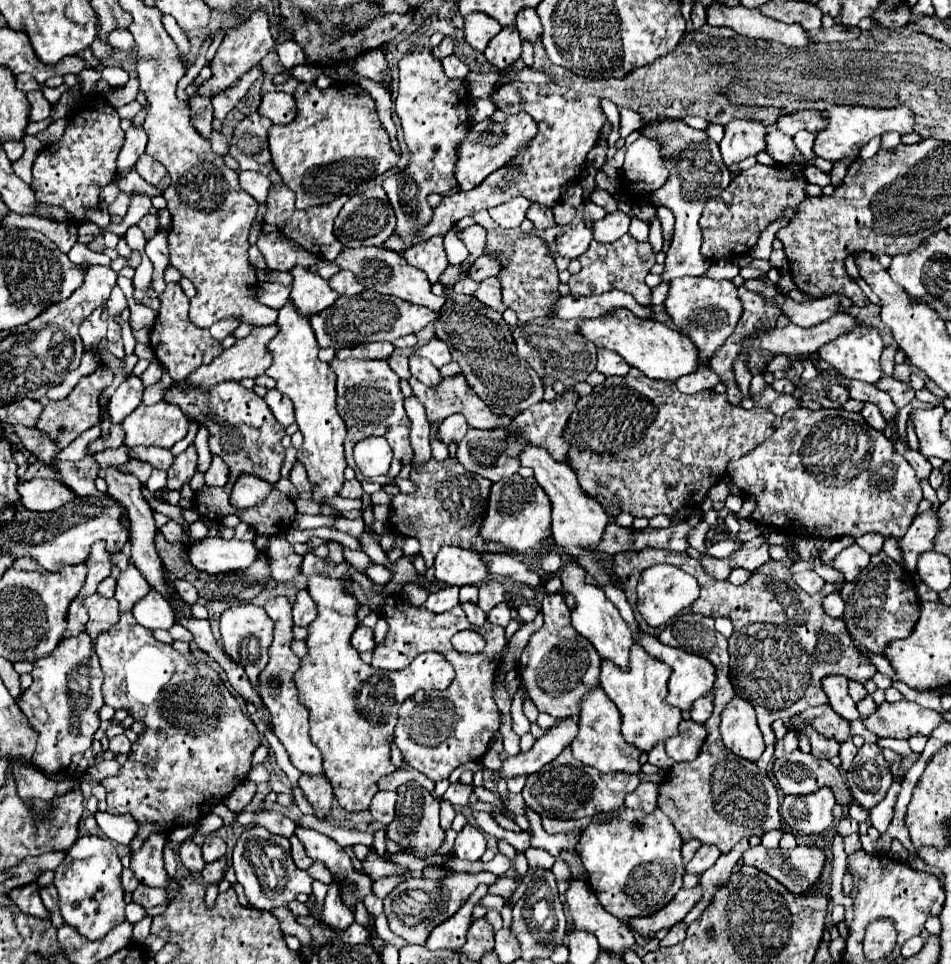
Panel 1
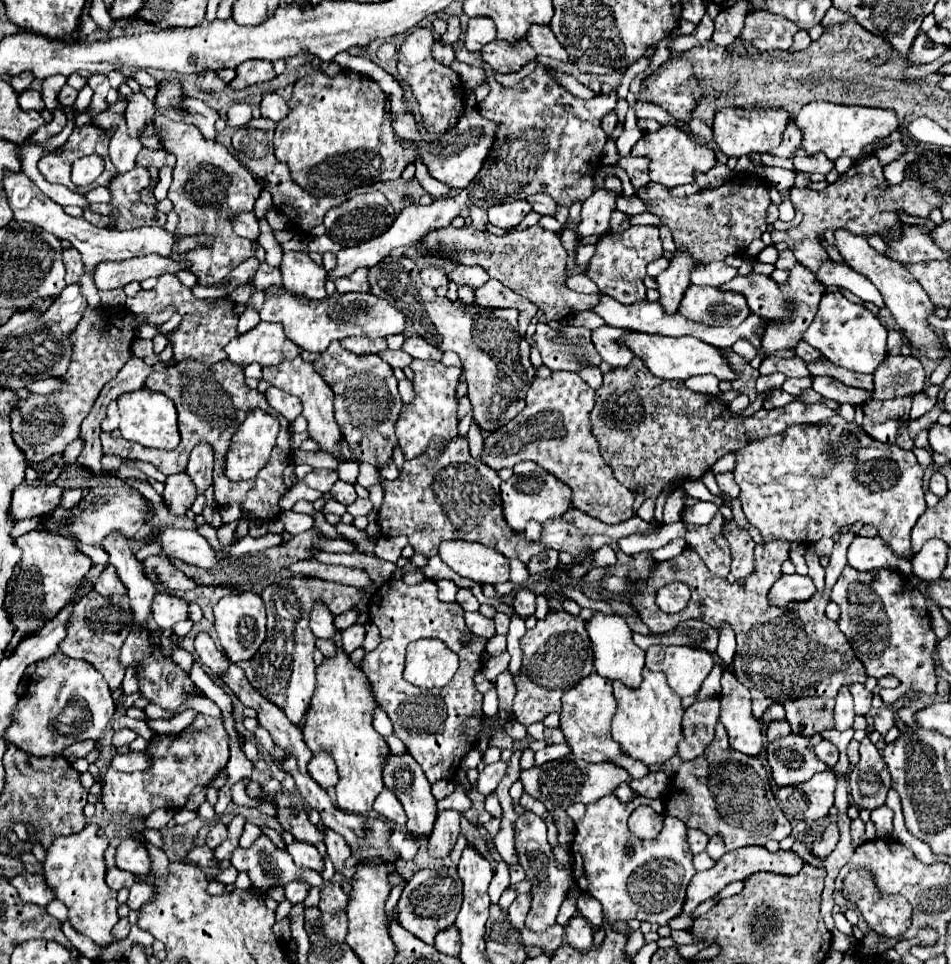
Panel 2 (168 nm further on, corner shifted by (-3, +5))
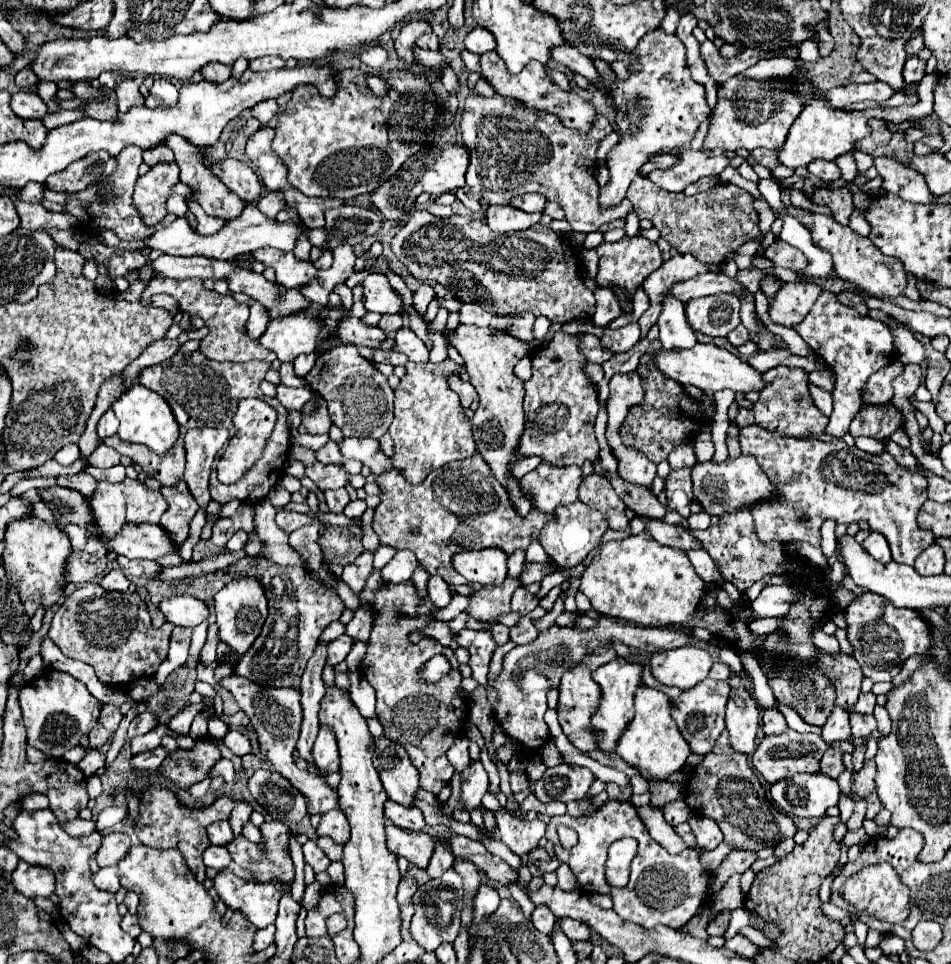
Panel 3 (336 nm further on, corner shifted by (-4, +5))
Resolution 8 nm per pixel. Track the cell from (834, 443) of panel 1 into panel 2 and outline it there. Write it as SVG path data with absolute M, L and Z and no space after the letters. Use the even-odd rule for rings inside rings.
M845 423L843 425L793 425L793 427L787 427L783 433L779 435L771 435L771 437L765 437L765 439L753 439L753 443L747 443L743 449L739 449L735 453L737 457L737 465L735 465L735 481L737 485L741 487L739 491L739 501L741 501L741 507L743 507L743 513L747 517L747 521L759 529L763 541L775 541L775 539L785 539L785 541L795 541L795 543L803 543L803 545L811 545L811 543L817 543L821 537L833 537L839 527L843 525L853 525L855 521L861 521L863 524L873 525L879 535L891 545L891 549L895 551L895 555L903 557L903 559L911 559L913 557L913 549L911 549L911 541L909 541L909 535L911 535L911 529L913 525L917 523L917 519L921 517L921 513L927 509L925 505L925 499L923 499L923 469L921 465L917 463L913 451L905 451L901 447L887 447L885 443L875 443L875 439L871 439L869 435L865 435L863 429L857 429L855 423Z

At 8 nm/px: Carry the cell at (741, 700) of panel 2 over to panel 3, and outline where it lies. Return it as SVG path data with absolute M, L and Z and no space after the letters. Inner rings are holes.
M744 687L730 691L726 705L726 729L730 733L730 745L734 751L750 755L756 749L758 707L750 691Z

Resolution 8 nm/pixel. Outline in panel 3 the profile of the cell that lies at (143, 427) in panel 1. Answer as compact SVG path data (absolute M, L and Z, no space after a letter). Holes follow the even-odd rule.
M136 383L128 393L124 393L120 399L112 403L112 411L116 413L120 427L118 427L118 437L122 441L130 443L140 443L152 449L156 455L164 455L166 451L172 449L172 445L178 439L178 423L174 419L174 413L166 399L162 399L158 393L150 391L148 387Z

